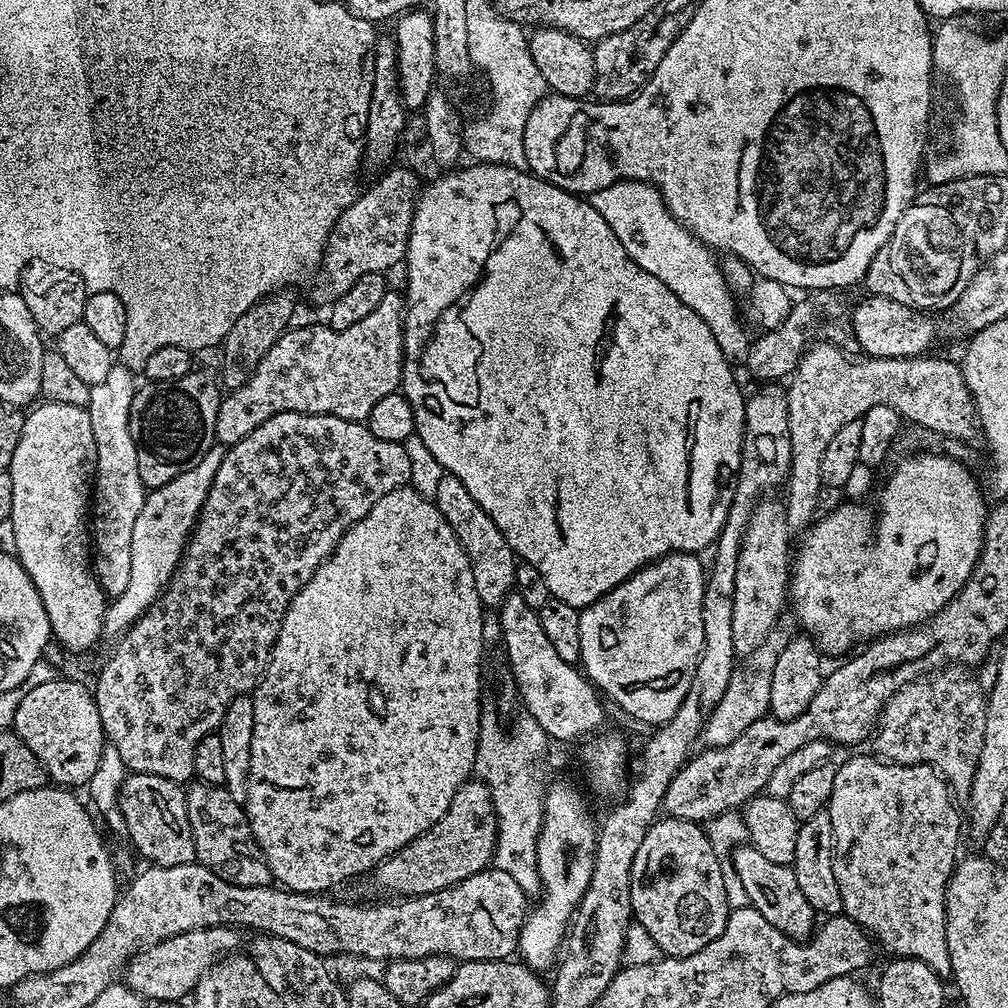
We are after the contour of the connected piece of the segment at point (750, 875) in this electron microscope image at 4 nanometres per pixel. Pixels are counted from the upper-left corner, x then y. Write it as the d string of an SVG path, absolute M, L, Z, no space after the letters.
M750 846L732 849L730 866L738 874L742 886L746 889L746 898L750 907L758 910L774 930L782 930L792 940L807 941L818 927L818 913L806 902L806 894L802 894L798 886L798 878L794 870L787 864L770 862L758 850Z

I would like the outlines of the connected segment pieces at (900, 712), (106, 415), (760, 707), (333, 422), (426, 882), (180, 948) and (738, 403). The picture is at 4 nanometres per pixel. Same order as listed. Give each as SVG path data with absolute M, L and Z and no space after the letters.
M936 670L933 676L924 676L921 680L910 681L909 684L901 683L884 704L870 740L873 748L871 751L890 764L929 764L943 776L953 793L969 792L974 782L974 774L978 770L978 758L982 758L988 701L985 689L980 689L979 682L968 672L971 671Z
M112 367L110 374L106 374L102 382L91 385L90 402L87 406L96 443L96 474L90 497L90 559L100 589L108 598L123 594L126 585L130 583L130 538L134 538L134 522L138 522L138 514L146 495L144 483L138 475L138 450L134 446L134 434L130 434L130 406L136 397L138 381L132 377L133 369L124 367L126 368Z
M790 610L780 612L770 634L766 634L766 642L762 642L762 646L758 646L754 654L743 657L742 663L732 672L730 686L726 686L726 694L722 694L722 700L718 702L718 706L714 706L714 710L708 715L708 721L704 724L702 740L707 747L717 748L734 742L734 738L738 738L738 734L742 734L746 726L769 715L772 671L778 663L778 654L786 650L786 646L790 644L799 628L799 620Z
M280 412L262 422L258 430L246 434L246 438L242 438L225 451L222 466L218 466L218 474L214 474L210 494L206 494L206 502L196 519L196 527L193 528L192 535L188 537L188 544L184 547L184 557L180 560L180 565L174 570L170 582L164 587L159 598L115 641L116 649L109 654L108 661L101 666L100 673L96 676L94 695L98 706L98 718L102 718L104 738L114 750L118 750L128 772L154 774L158 778L173 780L178 785L193 779L194 746L198 746L202 738L213 735L219 729L222 718L235 696L251 693L259 684L268 665L274 642L278 638L282 618L294 594L298 594L298 590L306 586L306 582L310 582L314 570L318 570L318 566L322 566L324 559L336 549L342 534L350 525L370 514L370 506L374 506L378 498L390 494L390 490L405 487L409 481L410 458L406 458L403 444L374 438L367 423L327 414Z
M470 778L454 794L454 802L426 834L414 838L393 856L376 865L370 879L380 892L393 892L393 897L425 896L446 890L492 864L496 852L496 815L492 791L479 778Z
M232 926L179 932L176 936L166 938L131 956L122 969L122 982L148 1002L180 1000L183 996L185 999L200 981L202 974L206 974L206 970L210 970L225 956L231 956L239 949L236 947L240 944L240 936L236 932L239 931Z
M472 162L472 163L469 163L469 165L470 165L470 166L469 166L469 168L462 168L462 167L463 167L463 166L460 166L460 167L457 167L457 168L456 168L456 169L455 169L455 170L448 170L448 171L445 171L445 172L444 172L444 173L443 173L443 175L442 175L442 176L444 176L444 177L442 177L442 178L441 178L441 180L436 180L436 181L434 181L434 182L433 182L433 184L428 184L428 183L425 183L425 184L424 184L424 185L423 185L423 188L422 188L422 191L421 191L421 193L420 193L420 195L419 195L419 197L418 197L418 199L417 199L417 201L416 201L416 209L415 209L415 210L414 210L414 218L413 218L413 219L412 219L412 225L411 225L411 226L410 226L410 238L409 238L409 239L408 239L408 254L407 254L407 257L406 257L406 265L407 265L407 264L408 264L408 292L407 292L407 291L406 291L406 303L405 303L405 305L404 305L404 310L403 310L403 313L402 313L402 315L403 315L403 317L404 317L404 365L403 365L403 366L402 366L402 378L401 378L401 379L400 379L400 383L401 383L401 385L402 385L402 394L403 394L403 396L405 396L405 397L406 397L406 399L408 399L408 401L409 401L409 402L410 402L410 410L414 410L414 426L415 426L415 427L416 427L416 431L415 431L415 433L414 433L414 435L416 435L416 436L417 436L417 437L418 437L418 438L422 438L422 443L424 443L424 445L425 445L425 446L426 446L426 447L427 447L427 448L428 448L428 449L429 449L429 450L430 450L430 454L434 454L434 458L438 458L438 462L439 462L439 463L440 463L440 464L441 464L441 465L442 465L442 467L443 467L443 468L444 468L444 471L445 471L445 473L447 473L447 475L450 475L450 476L453 476L453 477L454 477L454 478L458 478L458 482L462 482L462 486L466 486L466 490L470 490L470 494L471 494L471 496L473 496L473 497L474 497L474 502L478 502L478 506L482 506L482 510L486 510L486 514L490 514L490 518L494 518L494 526L498 526L498 530L502 530L502 538L506 538L506 542L510 542L510 546L511 546L511 547L512 547L512 549L513 549L513 550L514 550L514 551L515 551L515 552L516 552L516 555L517 555L517 557L519 557L519 559L520 559L520 560L521 560L521 561L523 561L523 563L526 563L526 564L529 564L529 565L530 565L530 566L534 566L534 570L538 570L538 574L542 574L542 579L543 579L543 580L544 580L544 581L545 581L545 582L546 582L546 586L547 586L547 587L548 587L548 594L549 594L549 597L551 597L551 599L553 599L553 600L561 600L561 601L562 601L562 602L567 602L567 604L568 604L568 605L570 605L570 606L574 606L574 607L575 607L575 608L578 608L578 609L582 609L582 608L585 608L585 607L586 607L586 606L590 606L590 605L591 605L591 604L593 604L593 603L594 603L594 602L598 602L598 598L602 598L602 597L603 597L603 596L604 596L604 595L605 595L605 594L606 594L606 593L608 593L608 592L609 592L609 591L610 591L610 590L614 590L614 586L618 586L618 585L619 585L619 584L621 584L621 583L622 583L622 582L626 582L626 578L630 578L630 577L631 577L631 576L632 576L632 575L633 575L633 574L635 574L635 572L637 572L637 571L638 571L638 570L639 570L639 568L644 568L644 567L646 567L646 565L648 565L648 564L652 564L652 563L654 563L654 562L655 562L655 561L656 561L656 560L657 560L657 558L659 558L659 557L660 557L660 556L664 556L664 555L665 555L665 554L667 554L667 553L668 553L668 552L695 552L695 553L697 553L697 554L700 554L700 553L703 553L703 551L702 551L702 550L703 550L703 548L705 548L705 550L708 550L708 549L711 549L711 548L712 548L712 547L713 547L713 545L715 545L715 542L716 542L716 539L717 539L717 538L719 538L719 536L720 536L720 531L721 531L721 530L722 530L722 526L723 526L723 525L724 525L724 523L725 523L725 522L726 522L726 514L727 514L727 513L728 513L728 511L729 511L729 510L730 510L730 506L731 506L731 505L732 505L732 490L733 490L733 487L734 487L734 485L735 485L735 483L736 483L736 473L737 473L737 472L739 472L739 471L740 471L740 451L741 451L741 450L742 450L742 442L743 442L743 441L744 441L744 401L745 401L745 399L746 399L746 396L745 396L745 393L743 393L743 394L742 394L742 393L740 393L740 384L739 384L739 382L738 382L738 381L736 381L736 376L735 376L735 374L734 374L734 373L732 373L732 371L734 371L734 368L733 368L733 365L732 365L732 364L731 364L731 363L730 363L730 362L729 362L729 361L728 361L728 359L726 359L726 357L724 357L724 355L723 355L723 354L722 354L722 350L718 350L718 342L714 342L714 334L710 334L710 326L706 326L706 322L702 322L702 318L698 318L698 314L694 314L694 310L690 310L690 306L686 306L686 302L682 302L682 298L678 298L678 294L674 294L674 290L670 290L670 286L666 286L666 282L661 282L661 280L660 280L660 279L659 279L659 278L654 278L654 274L646 274L646 270L642 270L642 266L638 266L638 262L634 262L634 261L633 261L633 260L632 260L632 259L631 259L631 258L630 258L630 254L626 254L626 250L622 250L622 242L618 242L618 238L617 238L617 236L615 236L615 235L614 235L614 230L610 230L610 226L609 226L609 225L608 225L608 224L607 224L607 222L606 222L606 218L602 218L602 214L598 214L598 210L594 210L594 206L593 206L593 205L592 205L592 204L591 204L591 202L589 202L589 201L588 201L588 200L587 200L587 199L585 199L585 197L584 197L584 196L583 196L583 195L580 195L580 194L577 194L577 193L575 193L575 192L567 192L567 191L566 191L566 190L562 190L562 189L561 189L561 188L559 188L559 187L558 187L558 186L554 186L554 185L553 185L553 184L552 184L552 183L550 183L550 181L548 181L548 180L544 180L544 179L542 179L542 178L541 178L541 176L534 176L534 175L532 175L532 173L531 173L531 171L528 171L528 170L525 170L525 169L524 169L524 168L523 168L523 167L520 167L520 166L513 166L513 165L511 165L511 164L482 164L482 163L479 163L479 162Z

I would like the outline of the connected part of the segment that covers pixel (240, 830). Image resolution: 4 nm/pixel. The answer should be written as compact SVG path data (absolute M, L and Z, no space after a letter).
M192 782L187 785L184 797L199 864L206 866L226 882L243 888L273 883L268 863L261 857L260 847L252 837L252 827L244 812L244 805L234 798L234 794L230 794L223 784Z

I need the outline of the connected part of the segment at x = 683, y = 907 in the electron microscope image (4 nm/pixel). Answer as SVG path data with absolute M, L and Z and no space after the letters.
M671 818L657 819L655 824L650 826L650 830L646 834L646 838L642 838L642 846L638 846L638 854L634 854L634 866L630 869L630 906L635 923L641 924L646 928L647 933L661 947L665 957L670 956L689 956L698 950L702 950L702 946L706 946L710 942L714 942L714 938L718 938L718 934L722 934L722 930L728 921L729 906L726 902L726 882L724 881L725 865L722 863L721 857L716 855L714 846L710 842L707 831L697 821L694 820L674 820Z

